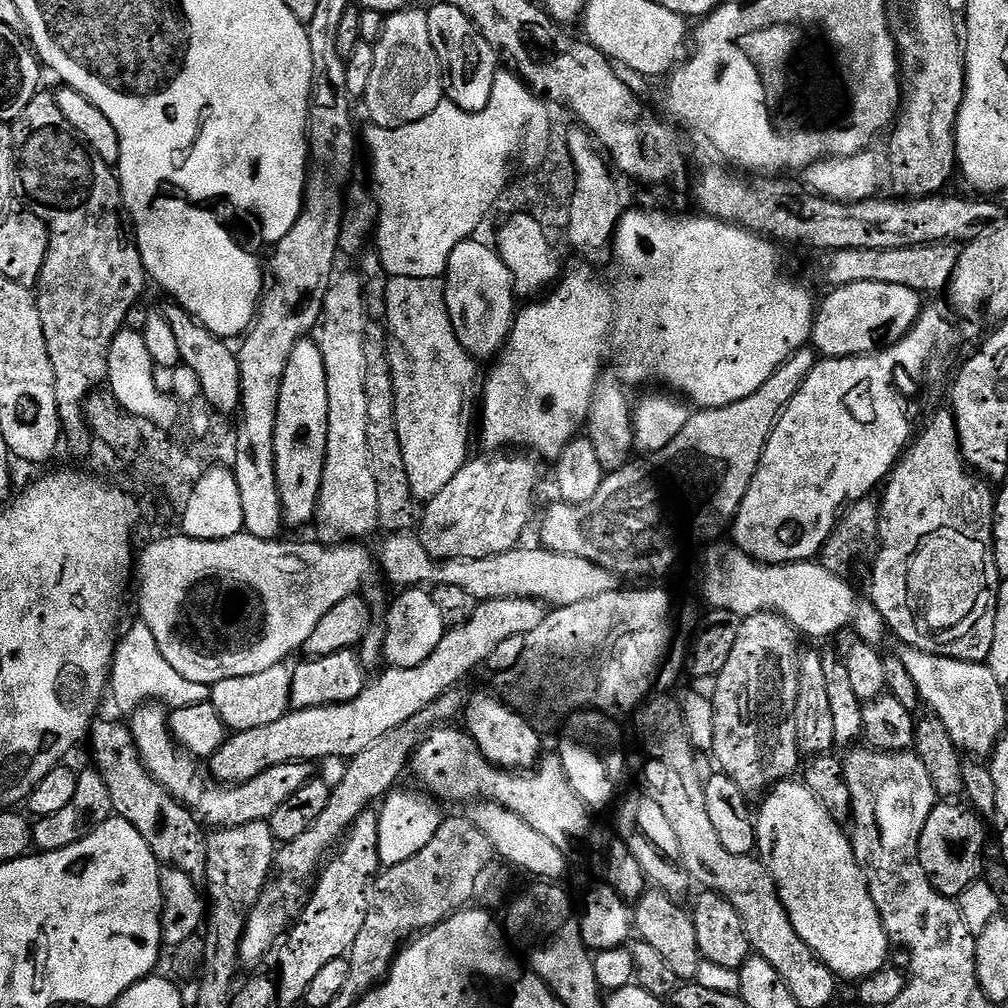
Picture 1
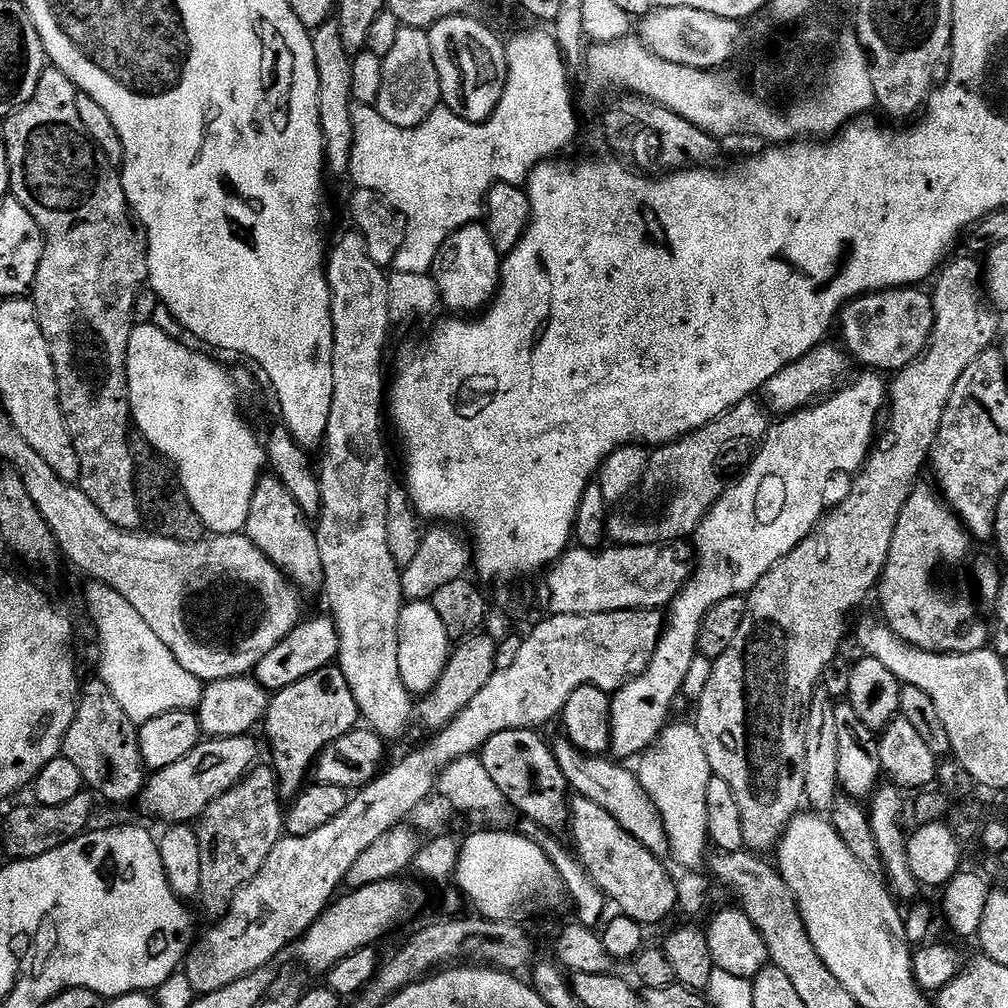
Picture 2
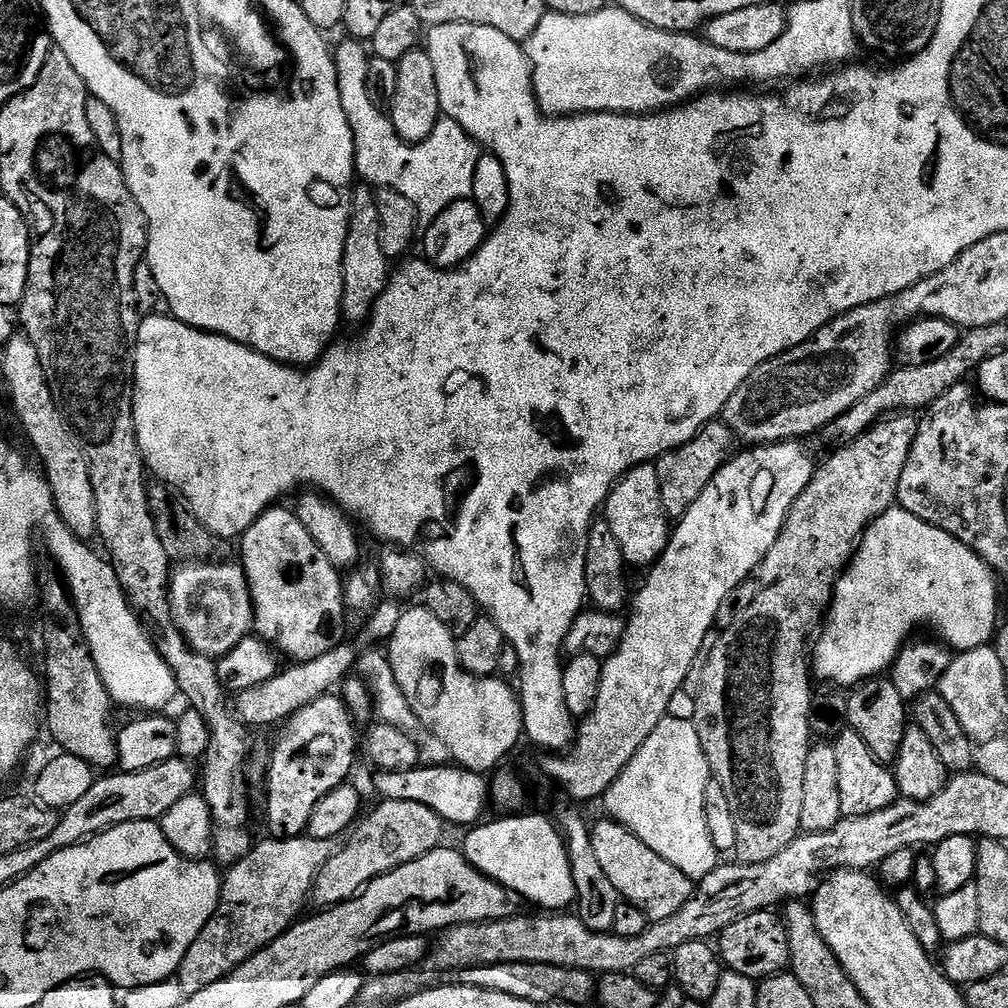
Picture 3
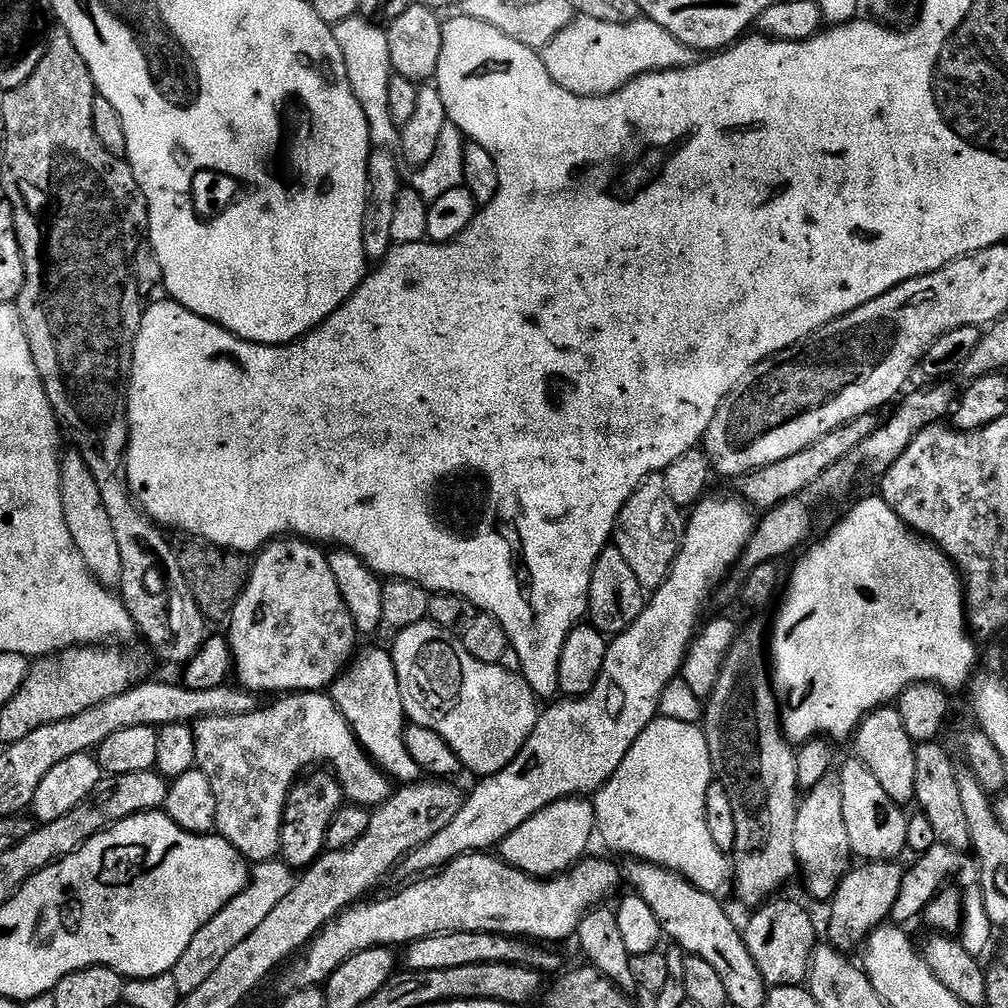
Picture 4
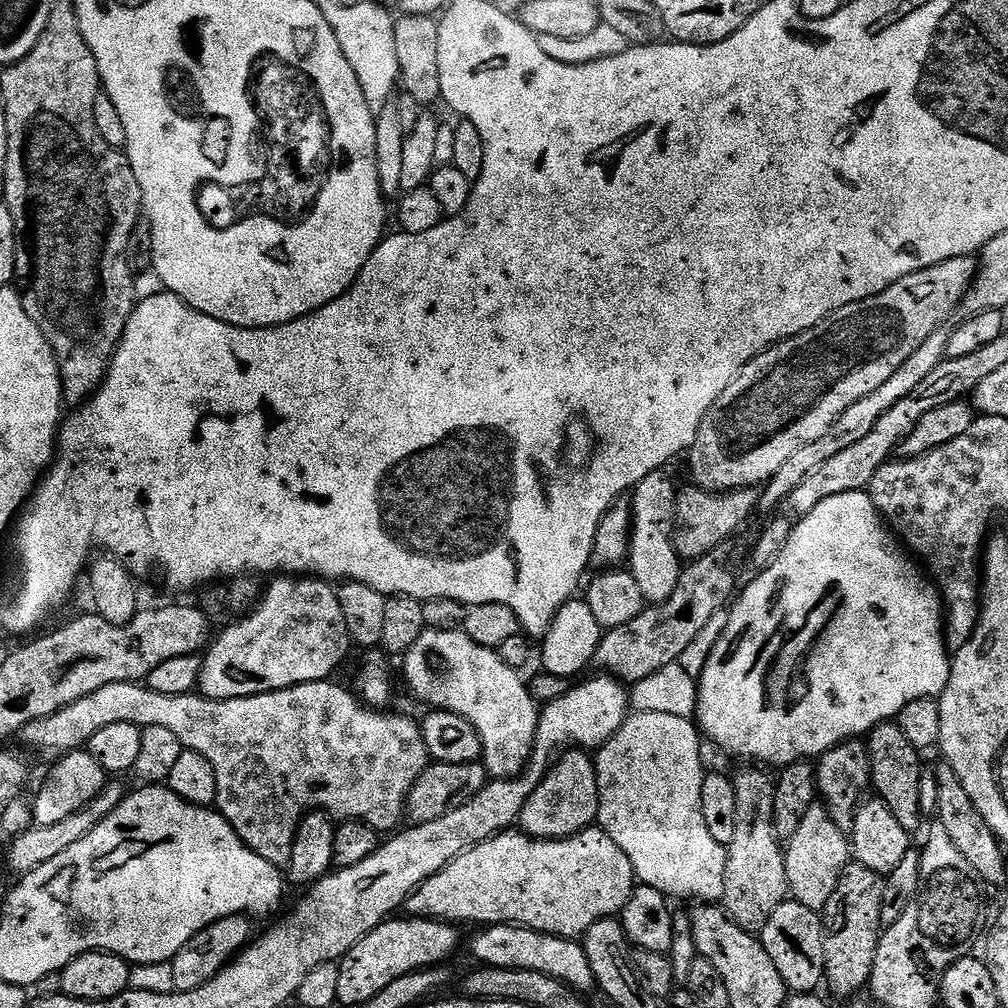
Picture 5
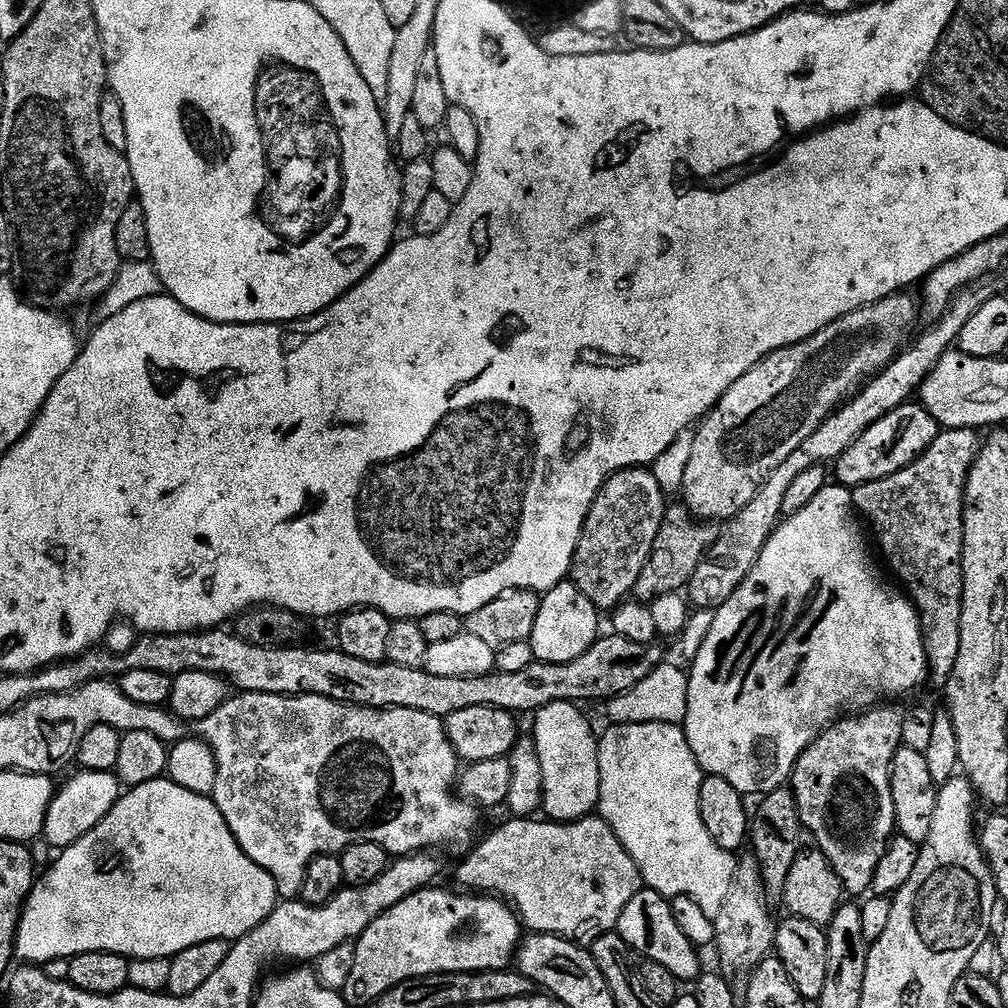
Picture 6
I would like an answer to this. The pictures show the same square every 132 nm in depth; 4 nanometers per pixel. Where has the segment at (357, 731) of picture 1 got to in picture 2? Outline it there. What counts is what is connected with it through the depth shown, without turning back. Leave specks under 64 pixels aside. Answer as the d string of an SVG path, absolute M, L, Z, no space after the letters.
M251 735L201 739L200 743L194 746L194 750L190 750L190 754L186 754L186 758L178 758L178 762L173 762L171 766L152 772L147 777L144 790L138 797L138 805L140 804L141 810L148 816L157 816L158 819L165 820L163 823L168 826L199 821L214 801L222 794L229 792L253 768L257 767L256 744L252 739Z

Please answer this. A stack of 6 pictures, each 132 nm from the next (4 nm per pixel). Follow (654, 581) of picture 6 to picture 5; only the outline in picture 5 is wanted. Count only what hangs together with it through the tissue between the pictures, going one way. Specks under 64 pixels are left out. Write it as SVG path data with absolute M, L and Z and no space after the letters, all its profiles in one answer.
M689 486L681 487L676 498L676 552L680 555L681 561L691 562L710 554L710 550L723 548L729 542L728 539L735 534L739 528L748 524L752 515L757 515L760 507L760 495L756 488L739 488L733 492L707 492L705 488Z

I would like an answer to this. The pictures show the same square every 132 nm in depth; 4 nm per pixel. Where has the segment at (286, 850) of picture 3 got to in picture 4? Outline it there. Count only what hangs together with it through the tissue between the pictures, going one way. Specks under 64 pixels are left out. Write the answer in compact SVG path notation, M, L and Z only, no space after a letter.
M279 858L257 863L251 869L250 879L245 887L229 904L222 906L222 910L218 910L218 914L214 914L214 918L210 918L210 922L206 922L206 926L198 930L198 934L194 934L190 946L186 946L186 954L182 954L182 958L178 958L172 968L172 977L174 982L178 982L181 997L194 994L194 990L198 990L198 986L202 986L202 982L206 982L206 978L210 978L214 970L218 970L222 958L226 958L226 954L230 954L234 946L239 946L245 938L254 934L254 930L258 930L258 926L262 926L263 920L270 915L270 910L274 910L274 906L278 906L278 902L282 902L282 898L290 894L293 883L293 869Z

